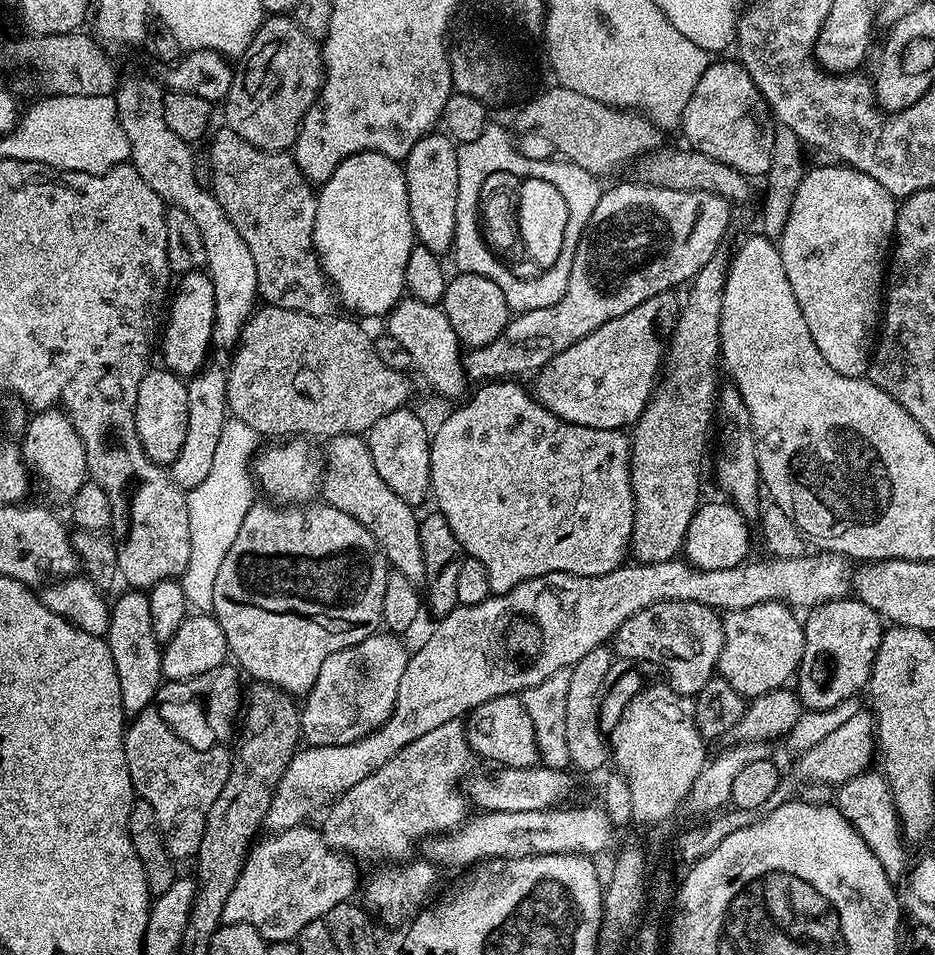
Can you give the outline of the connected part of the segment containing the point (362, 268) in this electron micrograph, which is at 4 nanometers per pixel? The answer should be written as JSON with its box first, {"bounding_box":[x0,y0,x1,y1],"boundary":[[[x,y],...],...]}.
{"bounding_box":[312,152,414,317],"boundary":[[[359,152],[340,163],[325,184],[319,185],[312,246],[339,303],[345,304],[349,313],[383,317],[391,312],[405,295],[406,258],[414,246],[403,167],[381,152]]]}

